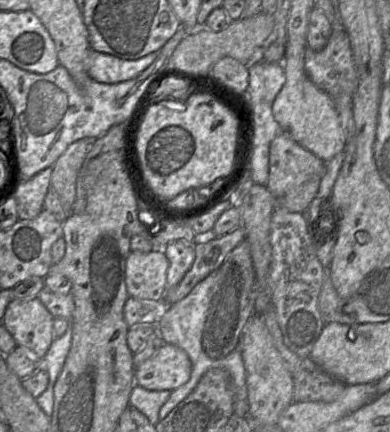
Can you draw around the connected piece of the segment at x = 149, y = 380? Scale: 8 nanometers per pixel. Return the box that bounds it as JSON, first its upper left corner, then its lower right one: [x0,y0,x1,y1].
[135,343,192,391]

